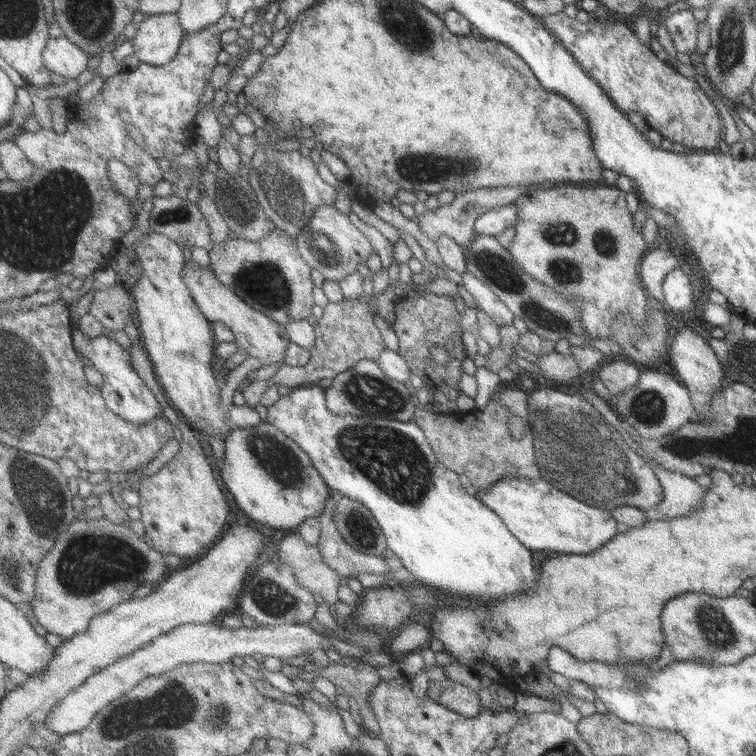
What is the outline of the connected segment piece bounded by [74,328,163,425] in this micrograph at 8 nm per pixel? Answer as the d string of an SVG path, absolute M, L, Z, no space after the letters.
M76 328L74 330L74 342L75 348L79 348L80 354L88 359L89 364L102 375L104 380L102 394L106 399L107 407L115 414L138 425L163 417L163 408L157 402L155 394L147 388L147 382L143 382L139 378L132 362L131 353L121 348L121 345L111 335L87 338L87 335L81 329Z

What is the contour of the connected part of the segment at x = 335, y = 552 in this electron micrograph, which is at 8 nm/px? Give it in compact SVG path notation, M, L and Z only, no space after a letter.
M333 497L325 502L323 512L318 516L320 533L317 541L322 560L343 579L355 578L357 574L383 576L387 565L381 556L363 554L353 549L337 531L333 522Z

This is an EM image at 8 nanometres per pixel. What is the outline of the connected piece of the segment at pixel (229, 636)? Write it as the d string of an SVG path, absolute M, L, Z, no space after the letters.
M218 621L206 624L185 624L177 626L172 632L163 634L150 644L139 648L133 654L117 660L107 666L98 674L93 674L79 688L71 691L65 699L57 703L46 719L45 727L51 733L65 737L87 728L91 725L97 713L100 713L109 703L121 698L144 678L161 676L183 664L229 663L233 658L255 656L274 657L279 660L295 658L295 656L307 656L315 650L325 651L328 638L319 632L315 632L309 623L306 624L281 624L271 627L253 628L225 628Z

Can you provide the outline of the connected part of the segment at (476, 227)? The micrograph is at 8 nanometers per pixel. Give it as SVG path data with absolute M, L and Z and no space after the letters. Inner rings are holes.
M513 204L497 206L477 215L473 223L473 232L475 236L496 237L507 226L515 226L515 219L517 219L517 208Z

